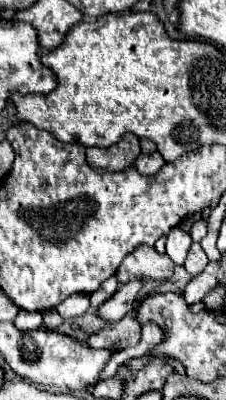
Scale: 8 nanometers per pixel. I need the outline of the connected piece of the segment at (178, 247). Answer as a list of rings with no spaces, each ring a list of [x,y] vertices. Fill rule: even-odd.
[[[174,228],[174,230],[170,230],[168,240],[166,240],[166,254],[168,254],[176,264],[184,264],[190,244],[192,244],[190,234],[184,232],[184,230],[180,230],[180,228]]]

